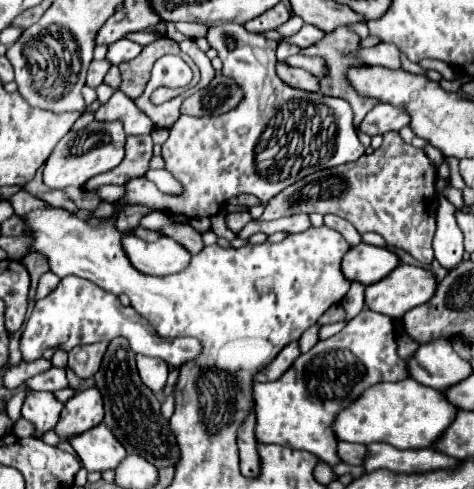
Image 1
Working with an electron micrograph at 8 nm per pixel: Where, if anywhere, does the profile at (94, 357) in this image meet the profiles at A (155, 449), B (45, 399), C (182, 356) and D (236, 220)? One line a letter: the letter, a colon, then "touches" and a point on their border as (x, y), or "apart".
A: touches (101, 360)
B: apart
C: touches (88, 344)
D: apart

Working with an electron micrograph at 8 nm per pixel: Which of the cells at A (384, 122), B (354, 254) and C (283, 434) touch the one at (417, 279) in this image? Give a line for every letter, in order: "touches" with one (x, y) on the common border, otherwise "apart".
A: apart
B: touches (383, 277)
C: touches (379, 312)

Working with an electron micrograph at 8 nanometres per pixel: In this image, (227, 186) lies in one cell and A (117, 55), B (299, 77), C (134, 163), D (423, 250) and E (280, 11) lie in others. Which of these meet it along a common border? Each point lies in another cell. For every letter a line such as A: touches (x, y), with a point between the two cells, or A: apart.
A: apart
B: touches (289, 84)
C: touches (133, 177)
D: touches (337, 165)
E: touches (249, 30)

